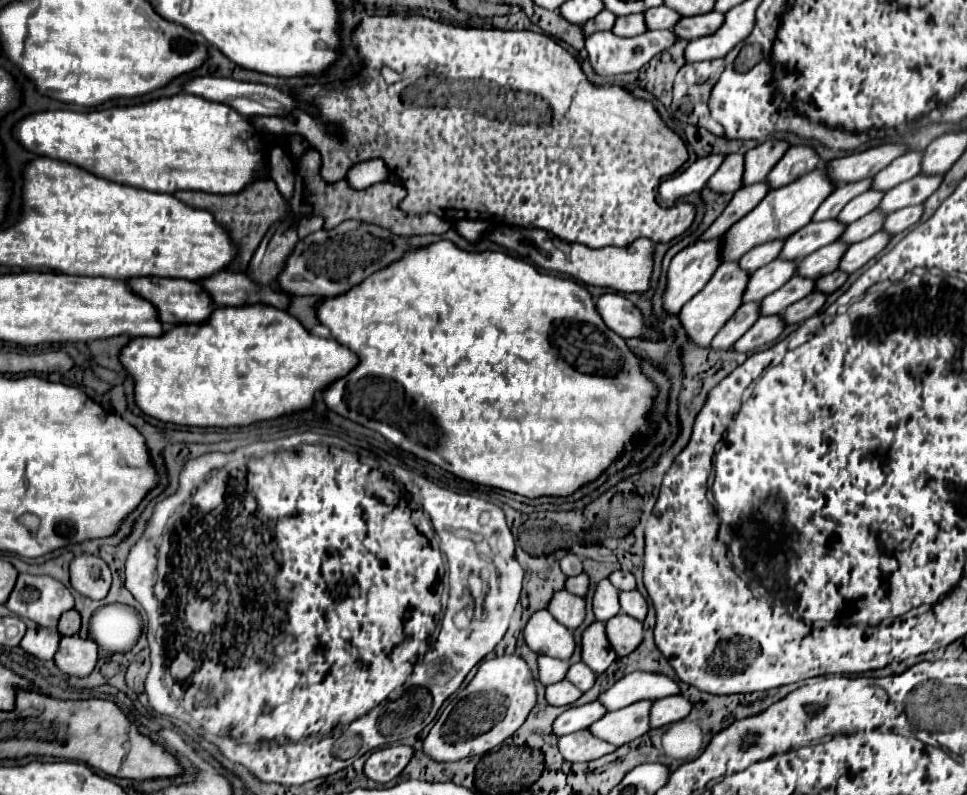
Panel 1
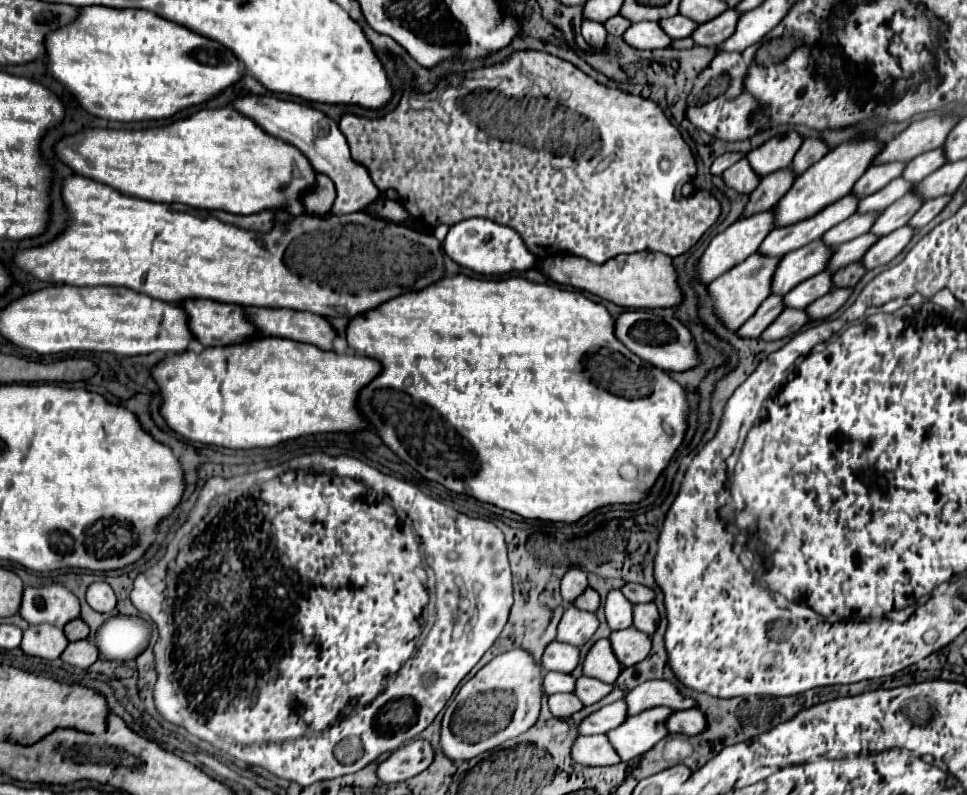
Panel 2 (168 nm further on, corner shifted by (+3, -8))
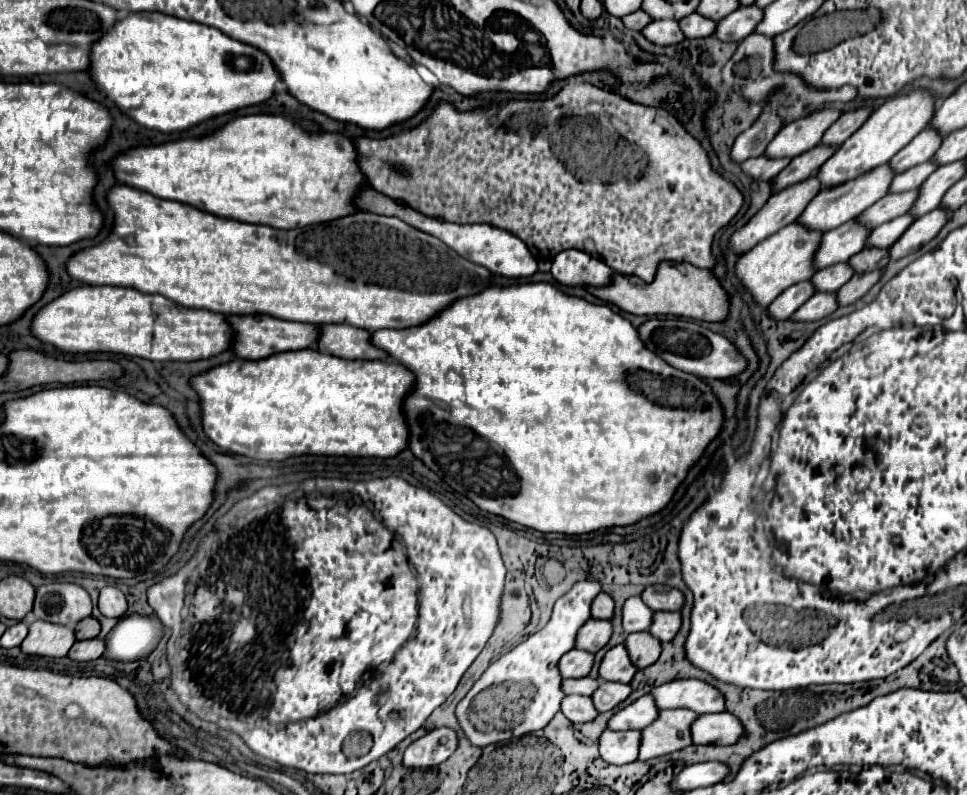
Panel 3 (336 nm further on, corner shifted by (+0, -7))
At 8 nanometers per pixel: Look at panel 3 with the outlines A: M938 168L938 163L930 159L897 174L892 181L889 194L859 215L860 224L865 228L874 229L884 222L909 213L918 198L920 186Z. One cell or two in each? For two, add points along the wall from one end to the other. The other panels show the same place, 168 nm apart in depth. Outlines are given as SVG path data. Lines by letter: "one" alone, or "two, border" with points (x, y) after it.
A: two, border (919, 187), (904, 190), (889, 193)

